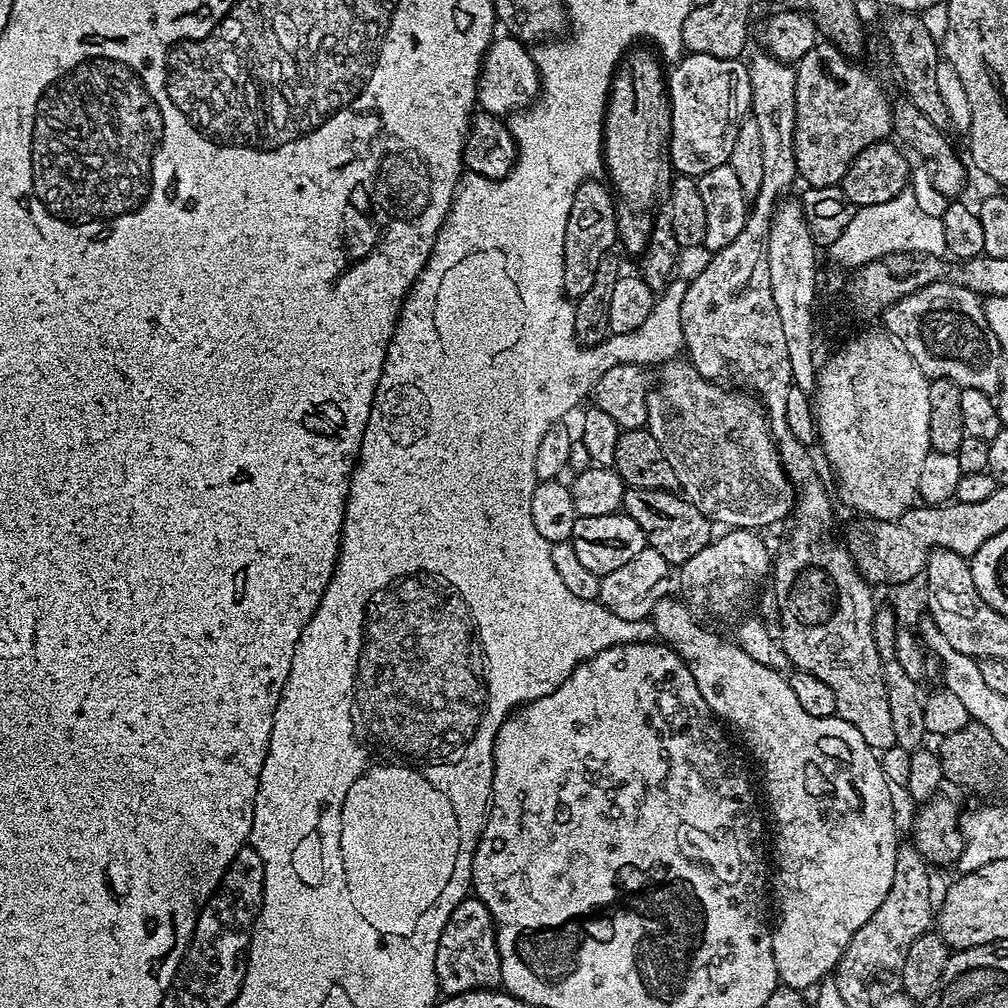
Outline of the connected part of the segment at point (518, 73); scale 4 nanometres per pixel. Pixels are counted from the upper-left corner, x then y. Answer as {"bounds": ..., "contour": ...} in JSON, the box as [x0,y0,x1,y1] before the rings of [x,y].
{"bounds":[476,34,540,118],"contour":[[[500,34],[480,64],[480,84],[476,87],[479,107],[491,116],[507,118],[536,103],[540,95],[540,75],[532,61],[529,45],[511,34]]]}

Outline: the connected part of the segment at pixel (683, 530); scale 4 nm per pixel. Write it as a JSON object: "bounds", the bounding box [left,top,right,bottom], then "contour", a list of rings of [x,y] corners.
{"bounds":[622,488,714,566],"contour":[[[628,488],[624,493],[622,512],[623,515],[634,518],[638,526],[642,526],[644,536],[648,540],[648,547],[658,550],[658,554],[662,554],[662,558],[666,558],[670,566],[686,563],[714,539],[713,521],[704,516],[702,510],[695,508],[689,500],[685,500],[683,495],[675,491]]]}

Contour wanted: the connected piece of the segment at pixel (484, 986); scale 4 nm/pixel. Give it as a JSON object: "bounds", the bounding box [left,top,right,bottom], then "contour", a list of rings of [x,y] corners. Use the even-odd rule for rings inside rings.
{"bounds":[434,898,501,996],"contour":[[[465,898],[454,906],[442,938],[438,938],[438,954],[434,958],[434,970],[440,992],[444,996],[457,996],[463,992],[496,990],[501,987],[500,955],[496,945],[496,927],[492,925],[490,910],[481,900]]]}

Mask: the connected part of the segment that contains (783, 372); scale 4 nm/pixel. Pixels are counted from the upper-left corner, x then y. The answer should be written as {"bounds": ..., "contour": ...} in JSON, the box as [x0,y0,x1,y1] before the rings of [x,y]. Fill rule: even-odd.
{"bounds":[682,54,896,750],"contour":[[[759,54],[753,60],[747,61],[748,77],[750,78],[750,90],[752,91],[752,106],[750,109],[751,119],[758,122],[758,130],[762,130],[762,190],[758,190],[755,200],[751,201],[748,217],[746,218],[746,226],[742,226],[742,234],[738,234],[738,238],[734,238],[734,242],[730,242],[730,246],[726,246],[721,252],[715,253],[711,257],[712,261],[697,274],[691,281],[687,281],[684,297],[682,298],[682,334],[684,335],[683,351],[686,353],[687,359],[695,366],[700,374],[707,380],[719,381],[720,375],[727,368],[737,368],[742,375],[748,379],[748,384],[753,393],[758,397],[761,404],[764,406],[764,411],[768,418],[768,430],[772,433],[773,440],[778,445],[780,453],[780,465],[784,467],[784,472],[788,475],[788,479],[792,481],[795,491],[798,495],[794,500],[794,517],[796,516],[796,529],[792,532],[792,541],[785,546],[779,553],[774,556],[774,567],[770,573],[770,585],[776,591],[776,612],[780,615],[780,636],[778,632],[778,643],[784,648],[789,656],[789,662],[793,669],[809,672],[814,674],[814,678],[822,678],[822,682],[826,682],[826,686],[830,686],[830,690],[834,690],[834,702],[836,703],[836,715],[843,718],[846,722],[850,722],[850,726],[854,726],[854,730],[858,730],[858,734],[862,734],[862,738],[866,738],[873,750],[885,750],[896,746],[893,723],[890,718],[890,703],[887,702],[886,682],[883,681],[883,661],[880,660],[878,654],[878,646],[876,645],[876,612],[878,602],[872,597],[874,592],[873,585],[861,576],[860,571],[856,568],[856,561],[852,559],[851,552],[843,543],[840,544],[831,536],[828,531],[832,528],[832,504],[828,501],[828,492],[824,489],[824,484],[820,481],[820,476],[816,473],[816,464],[812,461],[809,445],[798,442],[798,438],[794,438],[794,434],[790,434],[790,426],[786,422],[786,402],[790,398],[790,390],[793,388],[792,371],[790,370],[790,353],[786,351],[786,333],[782,330],[782,321],[778,318],[778,306],[774,306],[774,290],[770,290],[770,262],[768,261],[768,247],[770,246],[770,226],[772,225],[772,215],[776,212],[776,206],[780,203],[784,192],[792,183],[797,183],[798,173],[796,170],[796,151],[794,150],[794,132],[796,130],[796,99],[794,92],[796,90],[796,69],[792,64],[783,64],[778,58],[767,54]]]}

